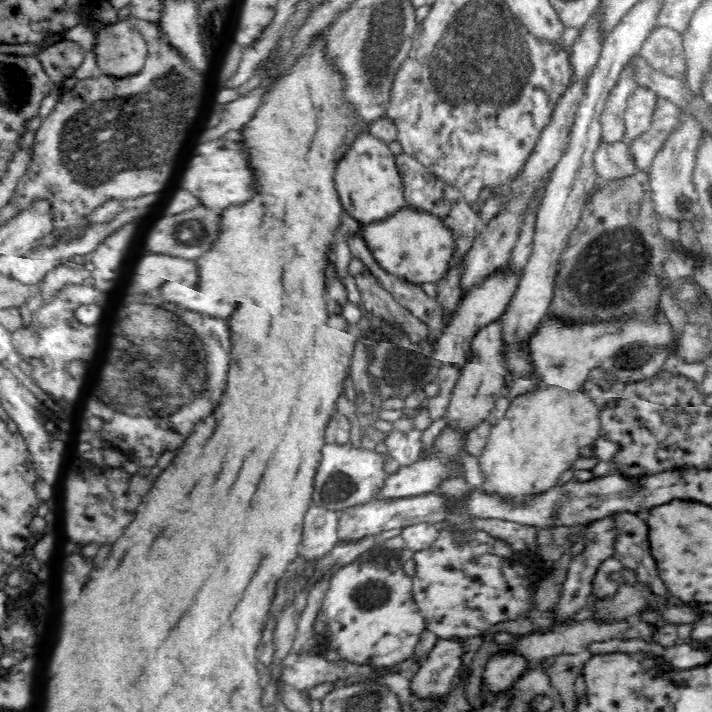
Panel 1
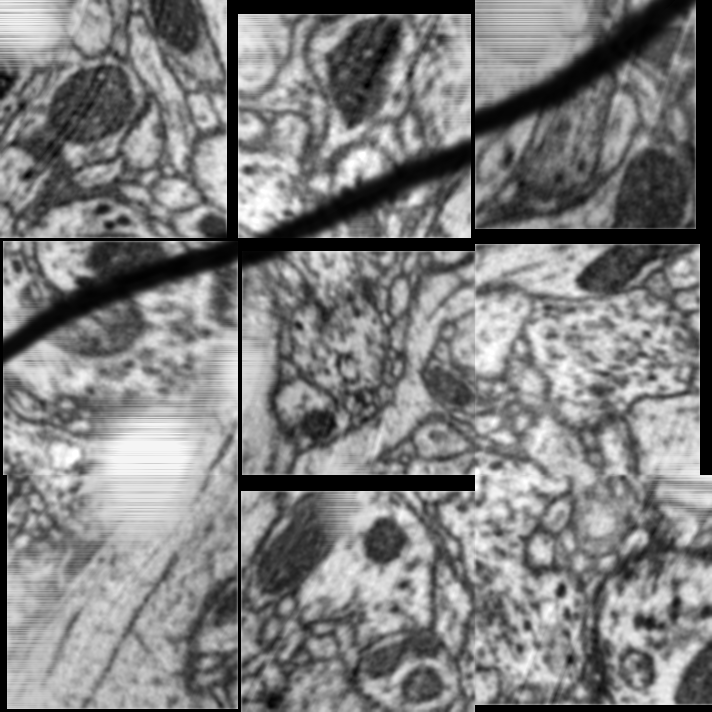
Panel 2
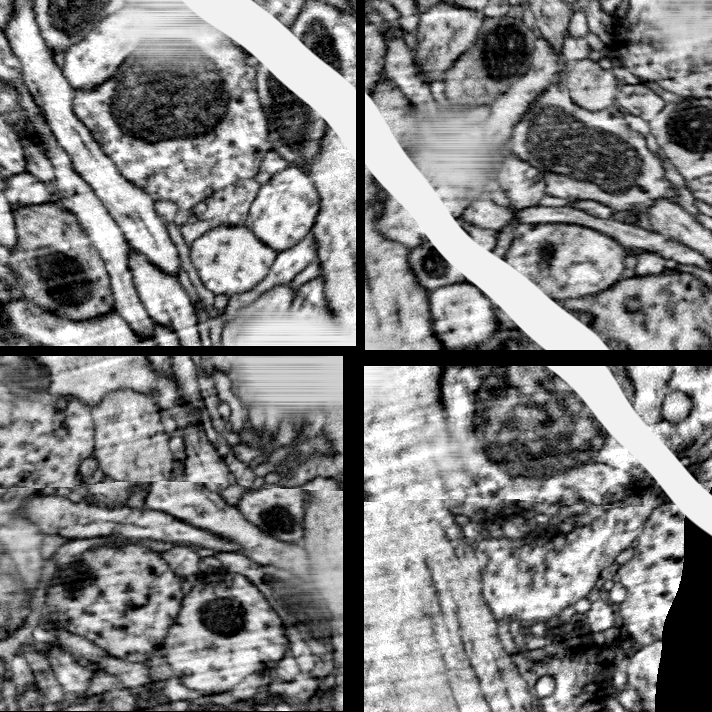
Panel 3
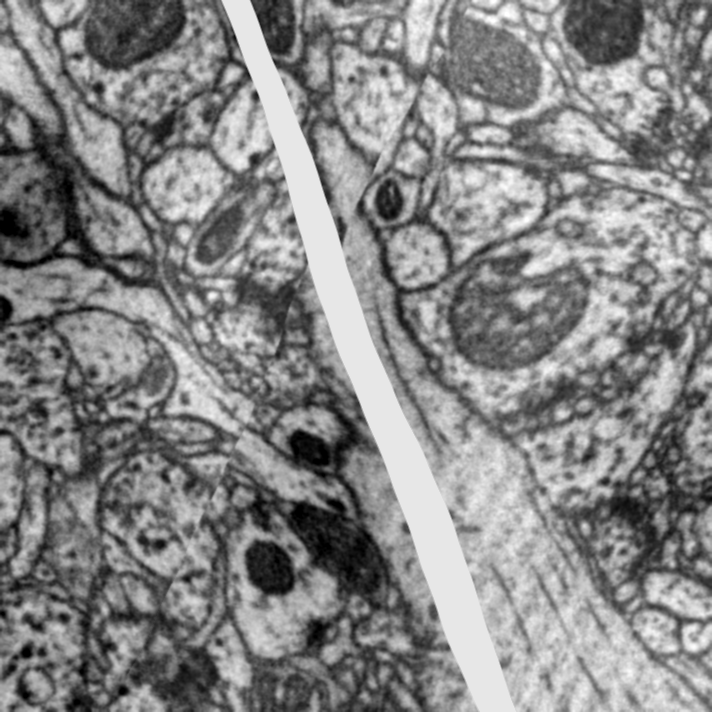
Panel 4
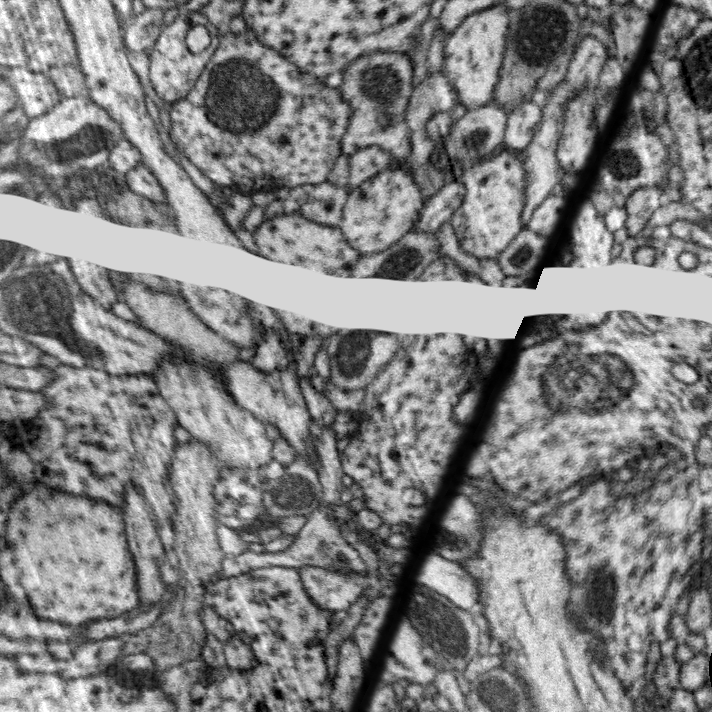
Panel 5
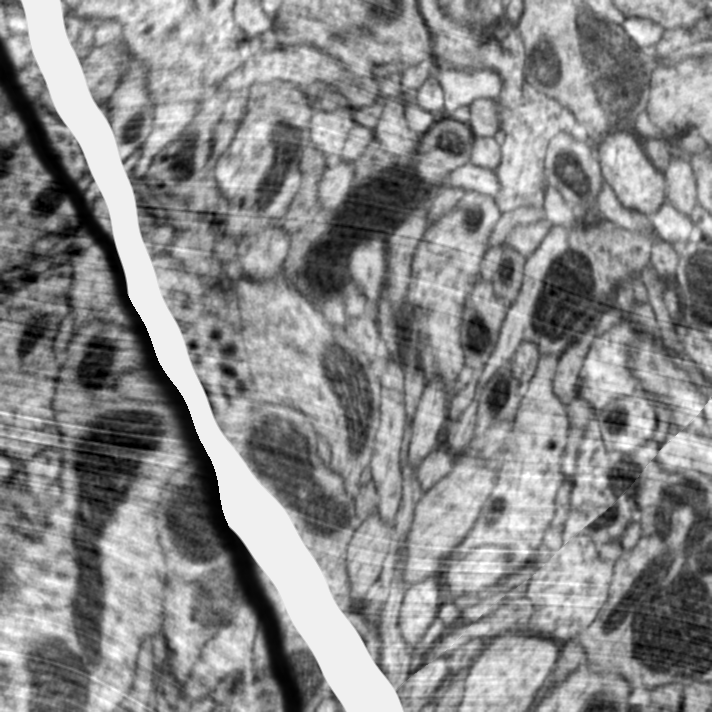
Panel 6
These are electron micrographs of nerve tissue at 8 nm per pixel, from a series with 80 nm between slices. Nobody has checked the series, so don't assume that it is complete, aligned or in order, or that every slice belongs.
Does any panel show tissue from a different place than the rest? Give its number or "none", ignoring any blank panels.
6

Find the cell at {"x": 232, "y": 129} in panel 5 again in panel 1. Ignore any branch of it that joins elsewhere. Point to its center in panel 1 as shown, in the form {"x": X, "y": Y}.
{"x": 475, "y": 91}

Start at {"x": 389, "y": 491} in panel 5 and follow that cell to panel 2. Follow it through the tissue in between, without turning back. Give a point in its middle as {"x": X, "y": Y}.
{"x": 345, "y": 316}

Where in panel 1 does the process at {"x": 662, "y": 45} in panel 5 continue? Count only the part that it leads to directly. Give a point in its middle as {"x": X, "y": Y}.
{"x": 59, "y": 61}

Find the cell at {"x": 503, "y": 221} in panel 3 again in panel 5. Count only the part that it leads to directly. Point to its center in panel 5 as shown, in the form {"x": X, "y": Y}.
{"x": 547, "y": 218}

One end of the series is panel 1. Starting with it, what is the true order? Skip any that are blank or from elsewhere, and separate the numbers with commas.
1, 3, 4, 2, 5

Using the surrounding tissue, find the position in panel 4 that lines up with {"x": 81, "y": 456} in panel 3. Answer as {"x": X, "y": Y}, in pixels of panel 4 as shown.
{"x": 59, "y": 373}

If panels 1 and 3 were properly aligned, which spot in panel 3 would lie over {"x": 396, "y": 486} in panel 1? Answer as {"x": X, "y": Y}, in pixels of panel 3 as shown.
{"x": 213, "y": 512}

